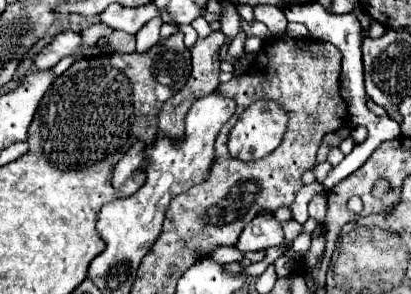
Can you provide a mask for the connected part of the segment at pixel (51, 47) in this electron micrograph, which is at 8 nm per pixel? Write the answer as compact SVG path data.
M58 32L54 36L54 40L40 52L34 56L34 64L38 66L38 70L48 70L54 68L64 56L74 54L76 50L80 50L82 38L76 32Z

